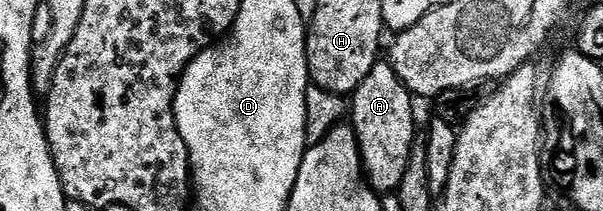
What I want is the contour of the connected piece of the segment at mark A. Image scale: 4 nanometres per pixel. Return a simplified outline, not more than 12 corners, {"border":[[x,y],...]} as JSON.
{"border":[[378,62],[349,120],[365,179],[394,193],[417,140],[412,93]]}

